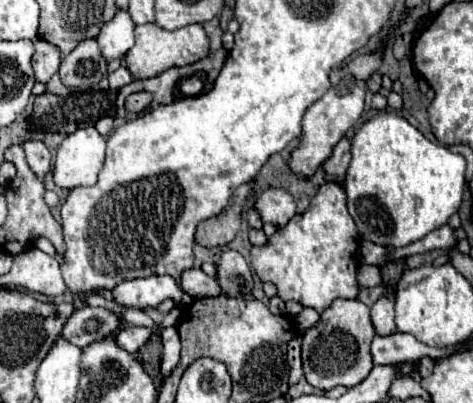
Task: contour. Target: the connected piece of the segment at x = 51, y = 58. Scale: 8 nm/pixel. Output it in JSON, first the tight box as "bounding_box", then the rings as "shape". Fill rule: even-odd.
{"bounding_box":[32,39,60,83],"shape":[[[42,39],[34,41],[34,55],[32,55],[32,67],[36,71],[36,81],[46,83],[54,73],[58,73],[60,67],[60,51],[56,45],[46,43]]]}

